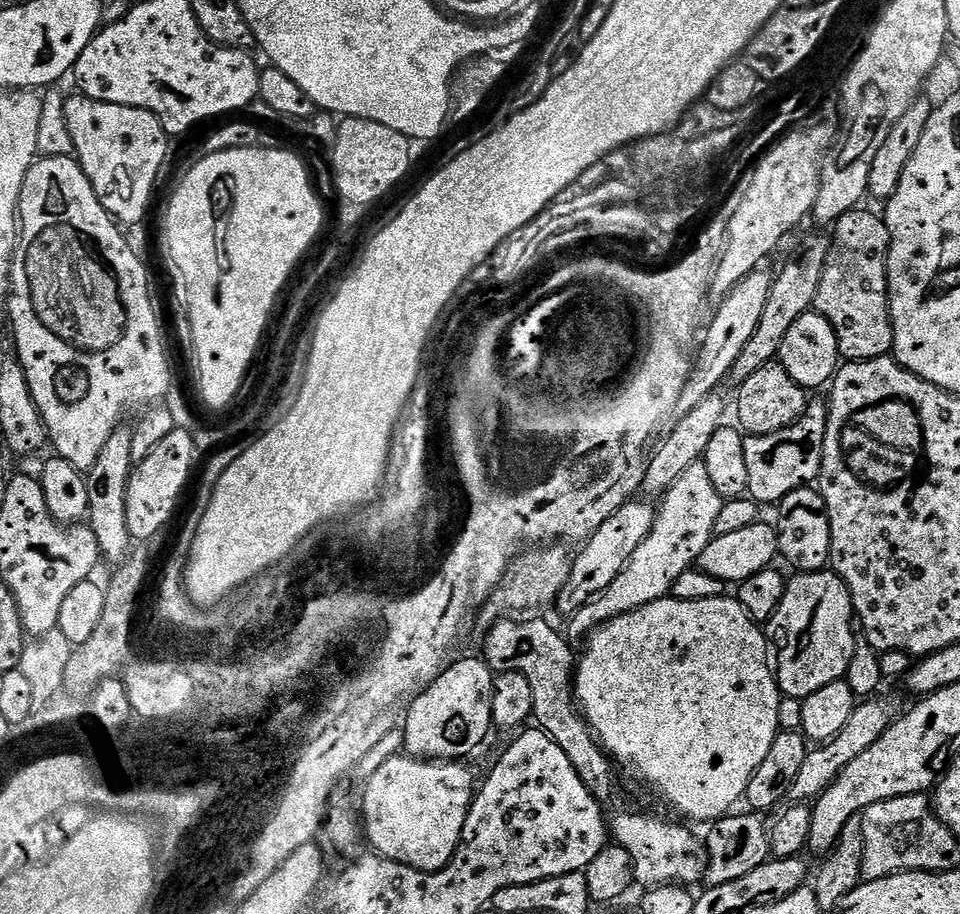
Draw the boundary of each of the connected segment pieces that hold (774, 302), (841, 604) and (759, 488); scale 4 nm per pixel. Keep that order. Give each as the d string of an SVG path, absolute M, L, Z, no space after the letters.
M812 236L804 244L804 252L800 252L780 273L775 273L772 288L768 291L766 306L762 310L762 318L758 318L758 330L754 330L750 342L746 342L742 354L738 354L738 362L734 362L730 377L733 385L739 386L750 378L762 366L773 363L782 350L782 342L786 339L790 326L802 318L816 303L818 286L822 282L822 270L826 266L828 251L832 245L831 239L825 236Z
M825 570L822 572L801 572L799 574L793 575L791 579L788 580L788 589L784 591L784 597L782 602L778 606L778 610L772 616L770 621L770 627L772 627L772 632L770 628L770 640L773 645L776 644L780 647L780 653L775 653L774 656L774 671L776 673L776 682L780 686L780 691L785 697L803 701L810 694L814 694L814 690L822 690L822 686L830 686L830 682L835 680L842 680L847 677L848 667L850 666L850 658L854 654L856 649L856 642L858 639L857 633L852 633L852 624L854 628L854 613L852 610L852 595L848 592L848 586L845 584L844 579L841 576L836 575L835 572L831 570Z
M809 403L804 417L786 430L778 430L769 436L748 436L746 450L747 495L761 506L779 505L794 490L817 483L822 466L822 450L828 425L827 403Z

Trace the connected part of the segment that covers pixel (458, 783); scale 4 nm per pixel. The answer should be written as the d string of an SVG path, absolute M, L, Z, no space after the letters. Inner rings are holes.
M407 754L386 761L363 785L362 828L366 840L372 843L371 851L423 872L441 872L460 847L468 809L478 788L464 764L467 763L437 762Z

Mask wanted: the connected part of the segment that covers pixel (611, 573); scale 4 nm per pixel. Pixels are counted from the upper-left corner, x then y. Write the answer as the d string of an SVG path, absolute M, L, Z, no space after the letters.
M633 498L621 508L606 522L602 523L596 533L587 540L583 541L580 554L576 554L573 564L572 573L566 582L566 586L560 592L555 607L561 608L567 614L575 614L582 606L590 604L594 597L602 594L622 574L622 570L630 562L634 550L642 546L642 542L650 534L650 530L656 521L657 509L648 504L649 501L644 498Z

